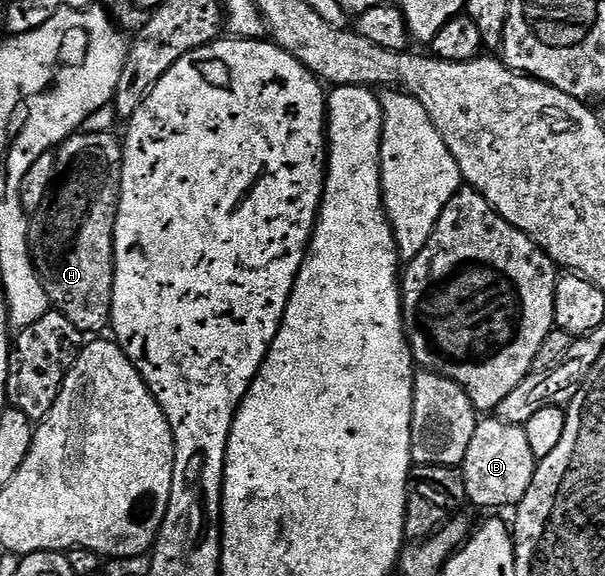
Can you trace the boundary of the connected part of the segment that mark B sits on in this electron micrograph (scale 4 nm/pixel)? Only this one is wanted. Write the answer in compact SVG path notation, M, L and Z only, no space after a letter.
M497 416L483 417L460 467L462 479L466 481L466 497L478 506L517 507L532 484L535 465L525 426L501 422Z

